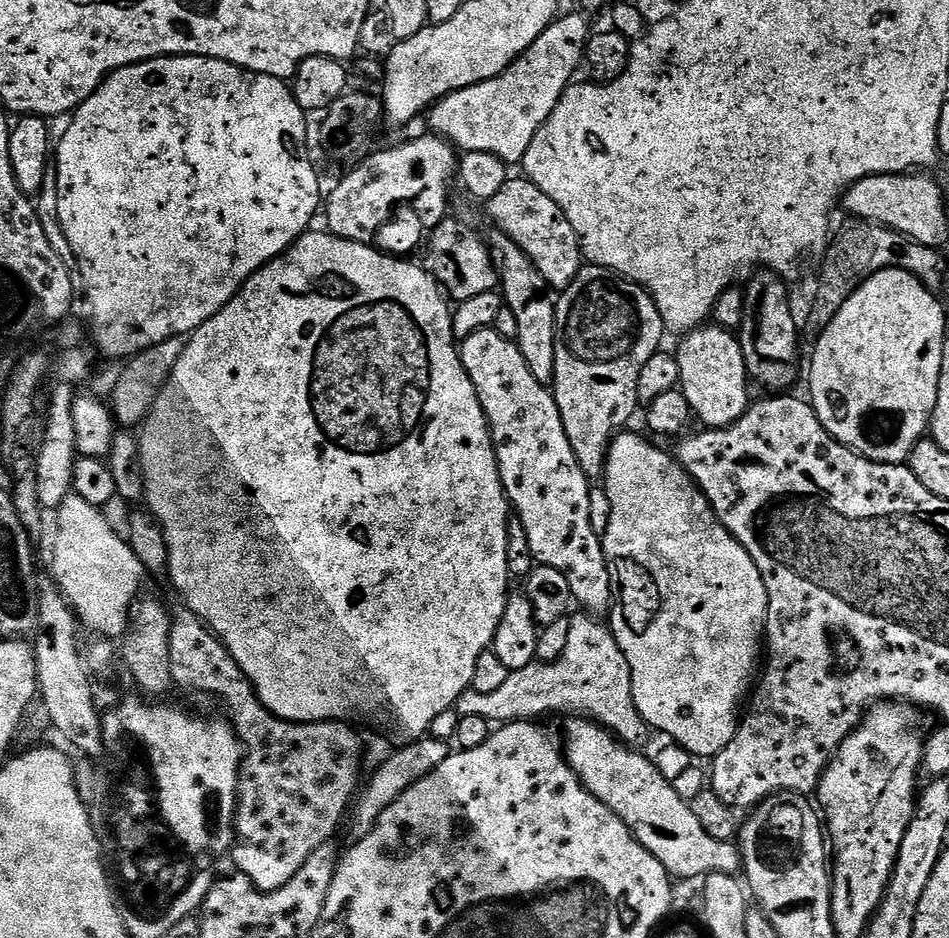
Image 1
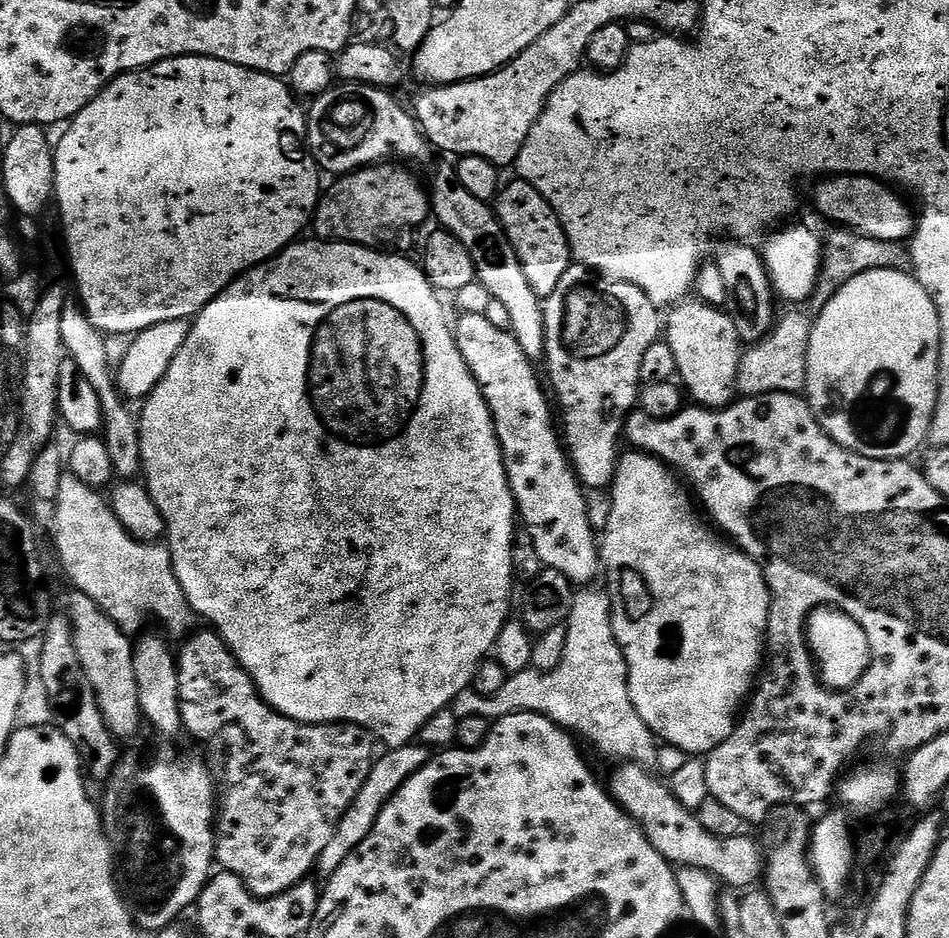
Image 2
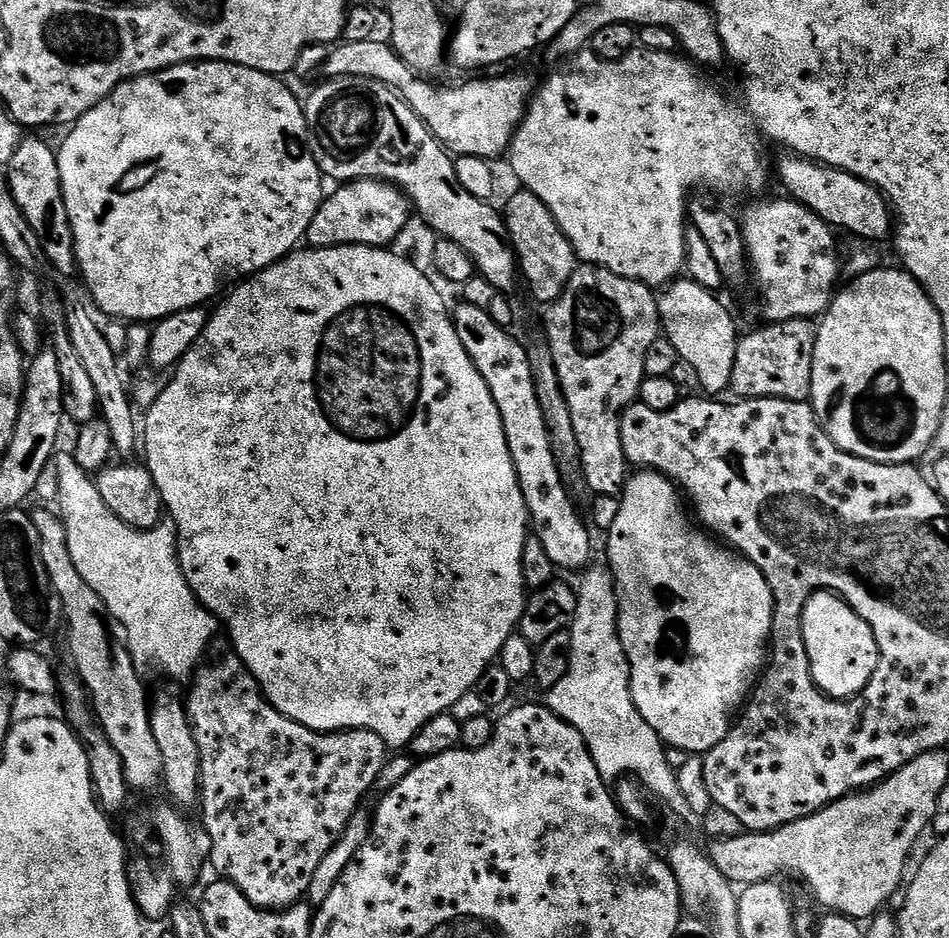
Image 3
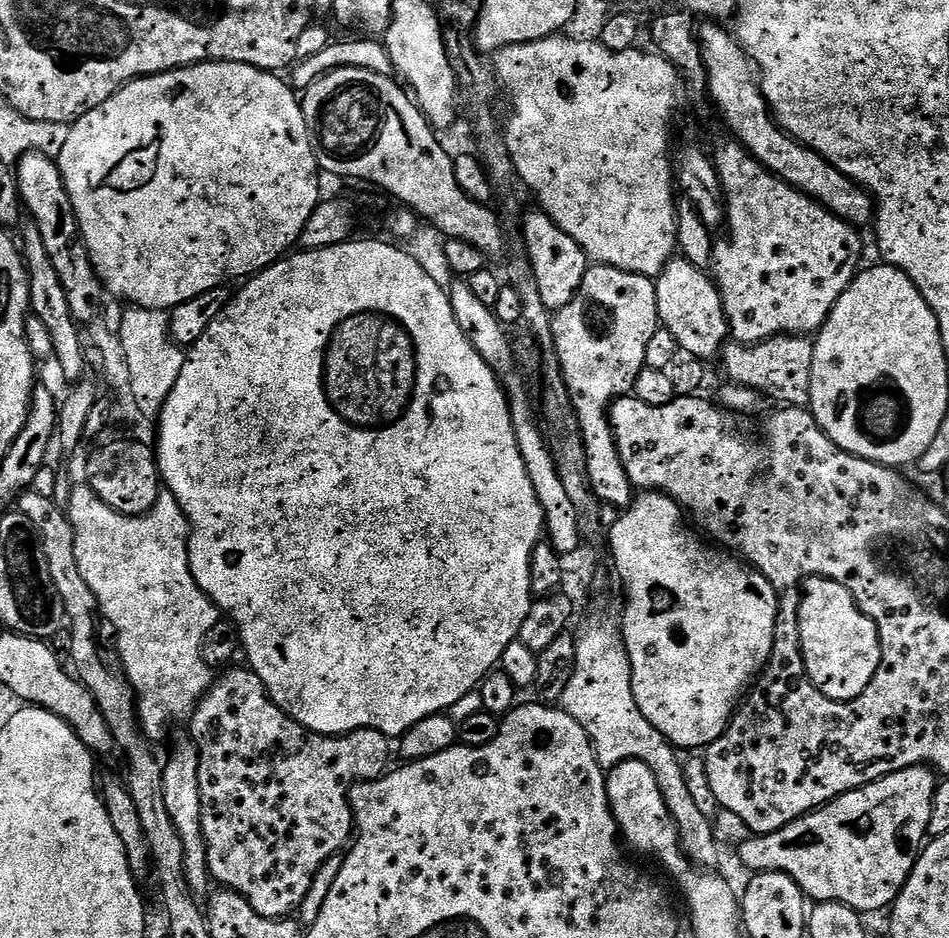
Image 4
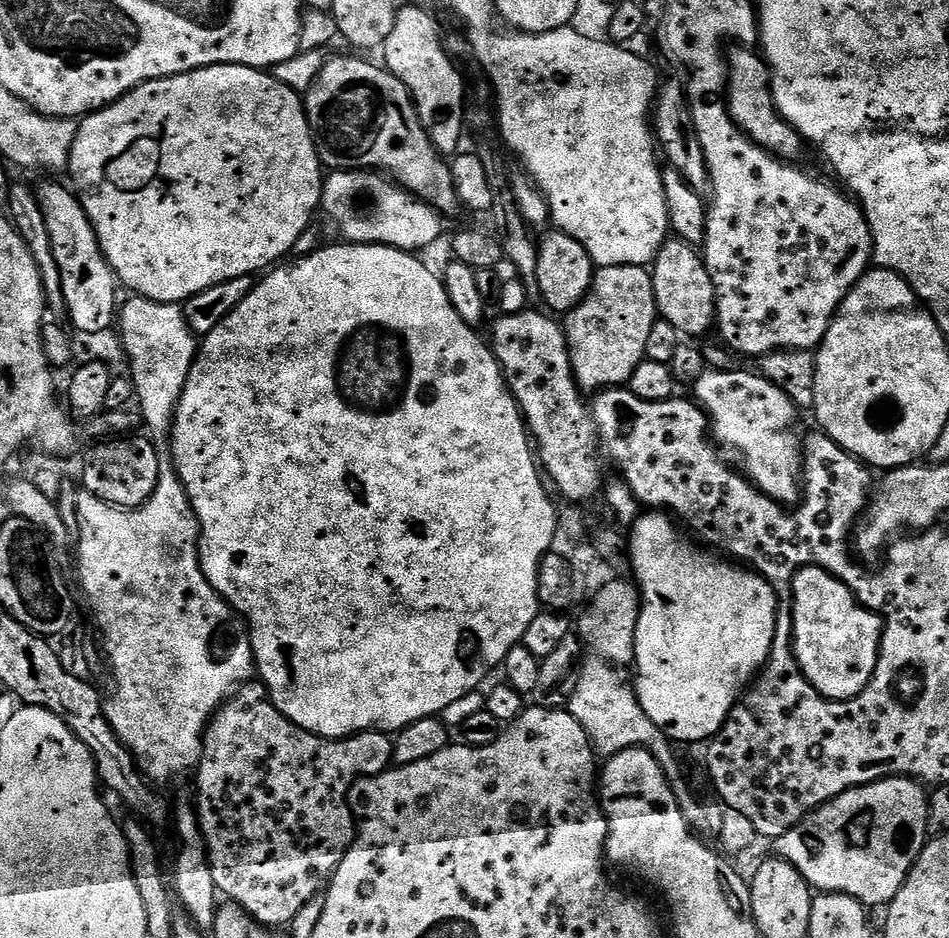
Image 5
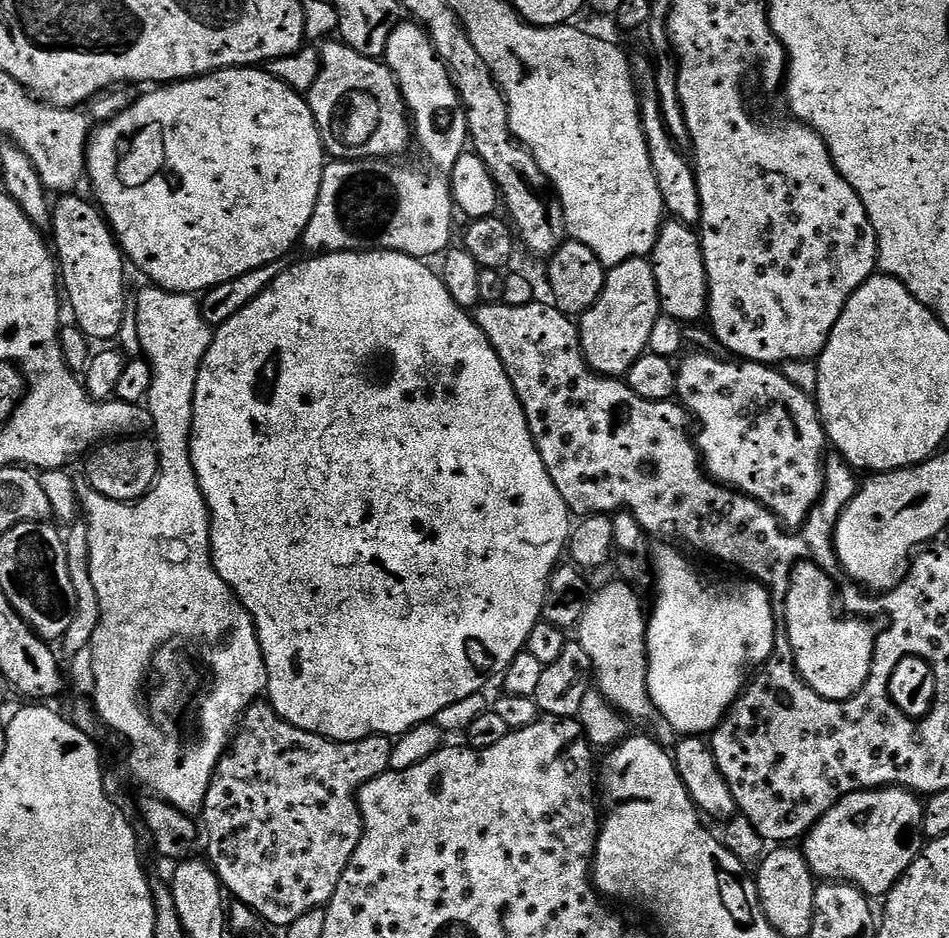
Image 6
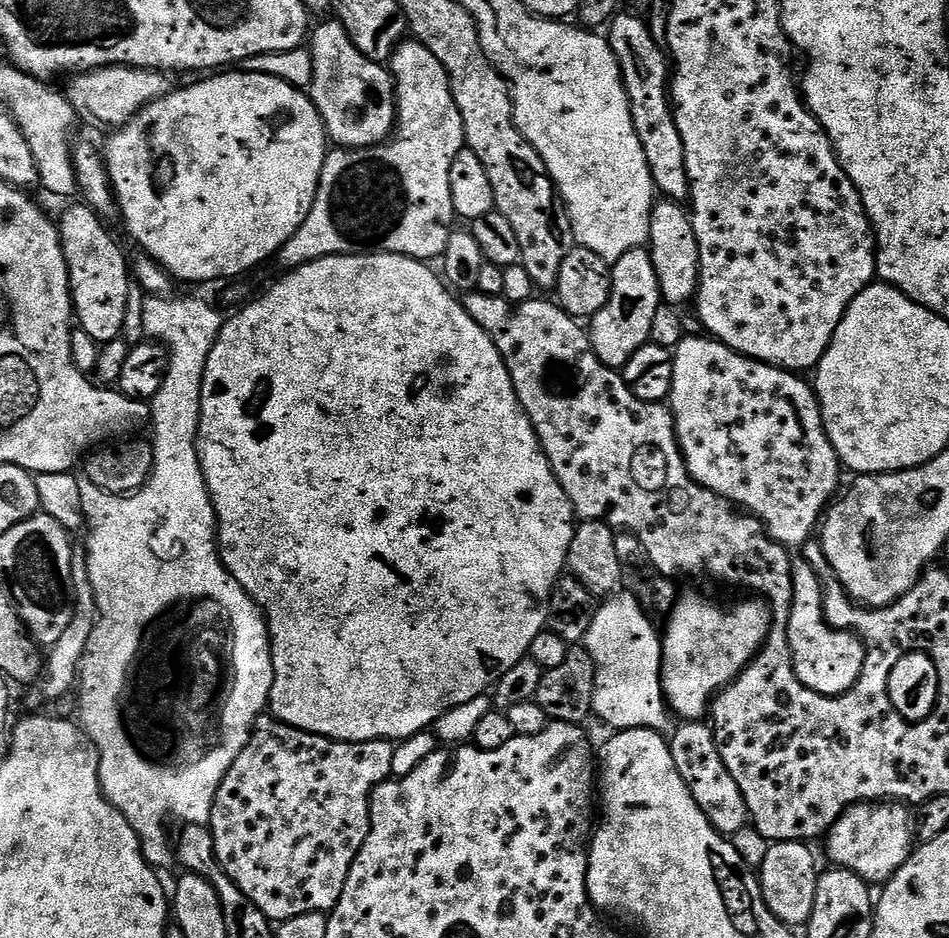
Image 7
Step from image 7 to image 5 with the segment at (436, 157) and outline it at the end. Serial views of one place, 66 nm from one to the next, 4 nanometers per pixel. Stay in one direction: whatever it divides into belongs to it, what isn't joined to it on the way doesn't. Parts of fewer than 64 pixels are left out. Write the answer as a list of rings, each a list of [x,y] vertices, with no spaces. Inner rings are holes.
[[[401,7],[396,13],[394,30],[382,49],[383,63],[408,88],[420,120],[433,146],[441,154],[455,153],[460,139],[466,136],[464,80],[456,69],[457,61],[450,55],[445,41],[440,41],[440,24],[424,8]],[[376,170],[333,171],[324,181],[322,212],[332,219],[333,226],[344,235],[341,237],[349,244],[385,244],[387,248],[398,248],[401,252],[416,254],[419,253],[419,248],[430,247],[440,236],[441,213]]]

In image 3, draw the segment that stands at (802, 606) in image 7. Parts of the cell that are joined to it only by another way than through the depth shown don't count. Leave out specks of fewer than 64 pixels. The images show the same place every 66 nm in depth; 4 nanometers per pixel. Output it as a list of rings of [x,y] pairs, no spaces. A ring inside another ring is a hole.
[[[822,590],[807,600],[803,608],[803,641],[812,680],[832,699],[852,699],[869,684],[877,669],[880,655],[873,628],[836,593]]]

